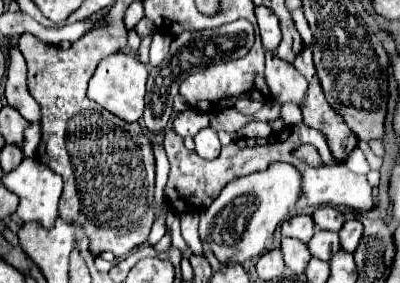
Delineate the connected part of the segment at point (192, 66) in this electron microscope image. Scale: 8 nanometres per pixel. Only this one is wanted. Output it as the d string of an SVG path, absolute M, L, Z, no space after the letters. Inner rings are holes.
M236 20L232 24L224 24L214 30L184 30L182 34L172 38L170 52L162 60L160 66L150 70L148 86L146 86L146 110L144 110L144 126L150 134L162 140L162 134L170 126L172 102L178 94L180 84L194 72L200 72L212 64L242 58L254 44L254 28L248 20Z

